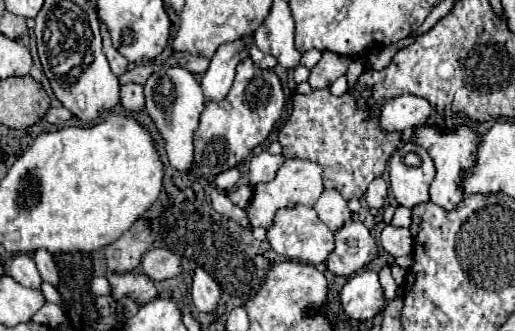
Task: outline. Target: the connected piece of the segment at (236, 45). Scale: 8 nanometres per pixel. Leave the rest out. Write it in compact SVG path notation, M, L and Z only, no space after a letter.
M240 38L230 44L222 44L210 60L208 70L200 82L206 102L220 102L224 106L224 98L234 82L236 64L246 58L246 38Z

